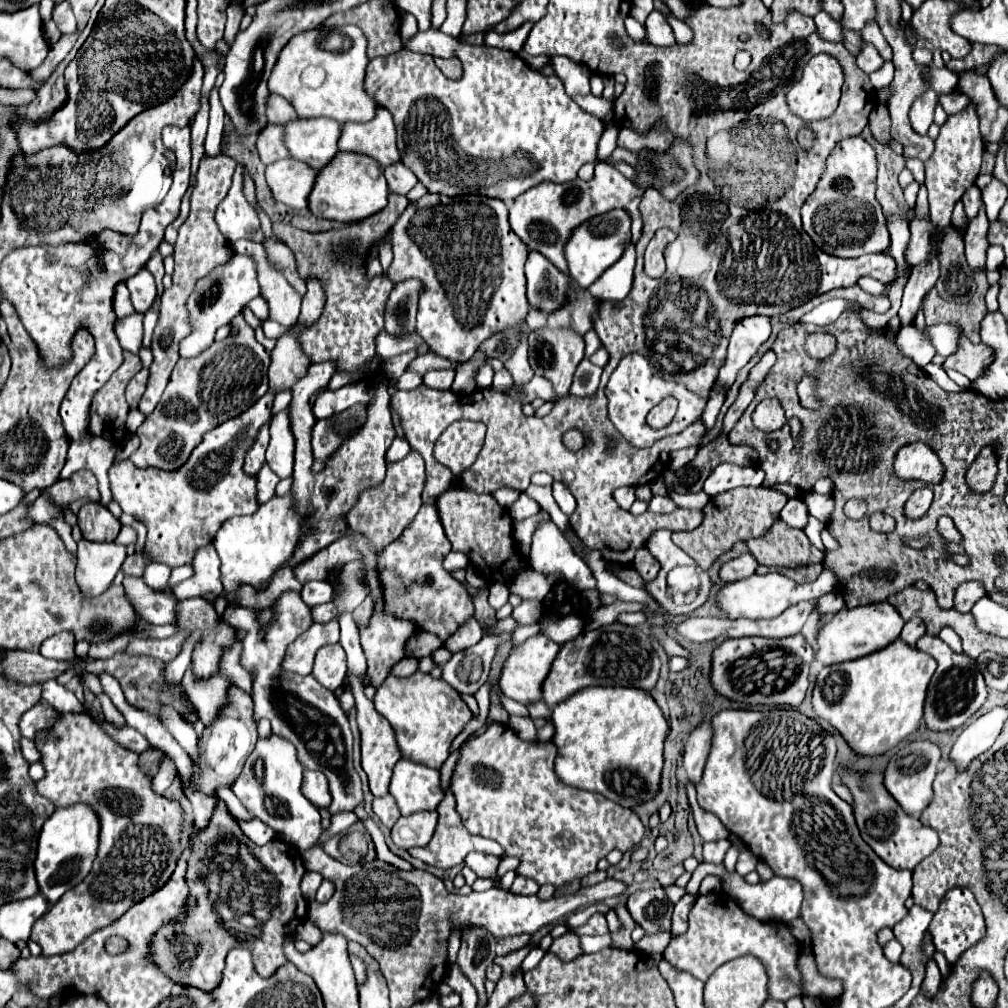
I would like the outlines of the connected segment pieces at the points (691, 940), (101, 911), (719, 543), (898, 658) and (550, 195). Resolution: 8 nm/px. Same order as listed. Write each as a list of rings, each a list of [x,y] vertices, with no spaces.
[[[726,893],[700,895],[690,909],[688,931],[680,937],[672,937],[664,951],[664,959],[668,963],[672,963],[676,969],[690,971],[700,981],[706,981],[720,965],[742,955],[754,955],[762,961],[768,973],[768,995],[772,999],[788,1001],[790,997],[800,995],[800,971],[796,967],[798,943],[790,929],[786,925],[762,923],[750,917],[742,911],[734,897]]]
[[[66,713],[60,715],[60,719],[46,731],[36,733],[36,749],[40,751],[44,765],[44,777],[36,781],[38,795],[52,801],[56,809],[76,803],[90,805],[102,823],[100,829],[100,841],[98,841],[98,855],[94,859],[90,875],[80,881],[78,887],[64,893],[46,913],[34,923],[30,941],[36,941],[42,947],[42,955],[60,955],[72,951],[76,945],[80,945],[90,933],[94,933],[100,927],[110,925],[116,921],[126,909],[130,909],[136,901],[148,897],[158,887],[162,887],[174,867],[176,859],[180,855],[180,831],[182,831],[182,807],[174,801],[168,801],[160,795],[156,795],[150,787],[150,777],[146,777],[138,769],[138,753],[120,747],[118,743],[110,741],[100,727],[84,713]]]
[[[762,486],[738,487],[728,493],[716,495],[712,501],[708,501],[706,507],[702,509],[702,513],[706,513],[702,525],[686,533],[682,531],[674,533],[672,541],[690,557],[696,557],[694,561],[706,571],[714,563],[714,559],[726,553],[736,541],[748,541],[752,537],[764,535],[778,519],[778,511],[782,509],[782,505],[786,505],[786,501],[788,495],[774,489],[766,489]]]
[[[902,639],[892,641],[884,649],[864,655],[860,659],[828,665],[818,673],[814,695],[812,695],[812,705],[814,711],[820,719],[828,721],[850,745],[850,749],[860,755],[860,757],[876,757],[892,747],[896,747],[902,739],[906,739],[910,733],[914,733],[920,725],[922,719],[922,709],[924,709],[924,699],[926,699],[926,687],[930,683],[930,677],[936,671],[936,661],[934,657],[908,647]]]
[[[596,163],[596,171],[590,181],[574,179],[568,183],[560,183],[560,185],[558,183],[542,183],[542,185],[536,185],[534,189],[522,193],[510,207],[510,227],[524,241],[524,245],[528,249],[542,253],[558,269],[568,273],[566,261],[562,255],[562,247],[568,241],[572,229],[594,215],[606,213],[616,207],[628,209],[628,213],[632,215],[634,243],[638,241],[640,229],[642,229],[642,219],[638,215],[640,197],[642,197],[642,191],[638,187],[634,187],[632,181],[626,179],[622,173],[618,173],[612,165]]]

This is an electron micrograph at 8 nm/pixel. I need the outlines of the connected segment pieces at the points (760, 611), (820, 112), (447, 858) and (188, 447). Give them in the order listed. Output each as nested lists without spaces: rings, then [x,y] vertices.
[[[822,561],[820,577],[808,585],[796,585],[794,581],[790,581],[788,577],[782,577],[780,573],[766,573],[766,575],[754,573],[750,577],[738,579],[734,583],[724,583],[716,593],[716,605],[728,619],[740,619],[740,617],[772,619],[772,617],[780,615],[784,609],[796,605],[798,601],[804,601],[804,599],[810,601],[824,593],[832,593],[836,589],[838,589],[838,579],[834,577],[834,569],[826,569],[826,565]]]
[[[820,53],[811,58],[808,64],[804,65],[804,73],[802,73],[800,81],[794,83],[792,89],[786,95],[786,105],[802,121],[808,121],[810,123],[810,121],[826,119],[838,107],[840,87],[842,87],[843,82],[842,67],[838,65],[838,61],[832,56]]]
[[[446,791],[442,803],[438,805],[438,815],[440,817],[438,817],[438,825],[436,825],[436,831],[434,831],[432,841],[428,845],[424,845],[424,847],[410,849],[410,855],[412,857],[416,857],[416,859],[420,859],[420,861],[424,861],[424,863],[428,863],[432,867],[438,867],[438,869],[450,869],[454,865],[464,863],[464,857],[468,853],[472,853],[472,851],[490,853],[490,855],[496,855],[496,857],[502,855],[502,847],[496,841],[486,839],[486,837],[478,837],[478,835],[472,835],[472,833],[466,831],[466,827],[462,825],[460,817],[458,817],[458,813],[454,809],[454,797],[452,797],[450,791]]]
[[[236,315],[234,331],[226,339],[214,341],[200,355],[176,363],[160,403],[136,431],[140,447],[132,453],[132,463],[136,467],[158,467],[168,471],[184,465],[206,431],[244,413],[256,399],[266,395],[266,389],[270,389],[266,377],[268,367],[268,351],[256,341],[254,329],[242,319],[242,315]]]

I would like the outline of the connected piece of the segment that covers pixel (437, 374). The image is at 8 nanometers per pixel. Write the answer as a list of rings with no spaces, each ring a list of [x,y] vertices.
[[[454,369],[428,371],[428,373],[424,375],[424,385],[434,387],[434,389],[450,389],[454,378]]]

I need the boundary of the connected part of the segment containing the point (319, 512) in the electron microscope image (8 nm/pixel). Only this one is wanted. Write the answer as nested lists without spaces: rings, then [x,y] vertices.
[[[314,363],[314,365],[308,365],[306,375],[300,377],[292,387],[292,401],[290,401],[288,417],[290,417],[290,429],[292,429],[294,441],[296,441],[294,473],[292,473],[292,477],[294,477],[294,485],[292,485],[294,505],[298,505],[298,513],[308,515],[310,525],[314,525],[314,533],[310,533],[310,537],[302,537],[302,541],[298,541],[298,549],[294,549],[292,561],[286,561],[286,565],[282,565],[282,567],[290,567],[290,569],[304,563],[314,553],[328,547],[330,543],[334,543],[338,537],[342,537],[346,533],[346,523],[344,523],[346,511],[354,505],[358,493],[362,493],[370,485],[378,485],[384,479],[384,471],[386,471],[384,455],[394,439],[394,425],[392,425],[389,407],[388,380],[382,377],[376,385],[374,399],[370,401],[368,425],[364,425],[358,435],[350,437],[326,461],[326,467],[320,473],[310,471],[310,465],[312,465],[310,437],[312,437],[312,427],[314,427],[316,419],[308,407],[308,399],[310,399],[310,395],[320,391],[320,387],[324,387],[332,375],[334,375],[334,367],[330,363]]]

